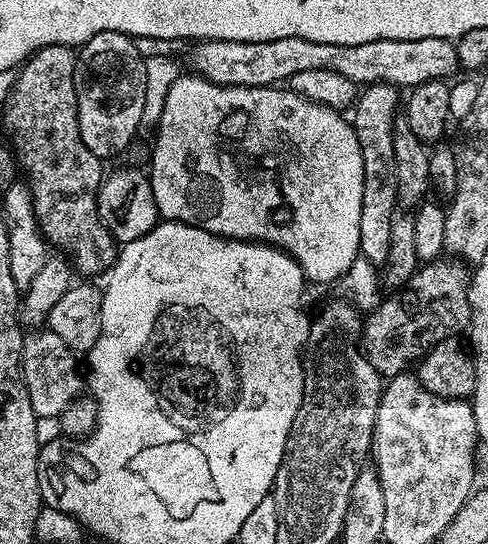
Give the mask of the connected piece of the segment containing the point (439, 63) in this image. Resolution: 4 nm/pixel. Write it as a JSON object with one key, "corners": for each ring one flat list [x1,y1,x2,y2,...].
{"corners":[[287,36,284,39,259,41,200,40,196,45,197,49,191,53,192,70,218,85,271,87,287,81,299,71,327,69,343,75,358,87,378,83,412,87,425,81,448,78,448,73,459,69,454,42,448,37,379,39,358,45,336,45]]}

